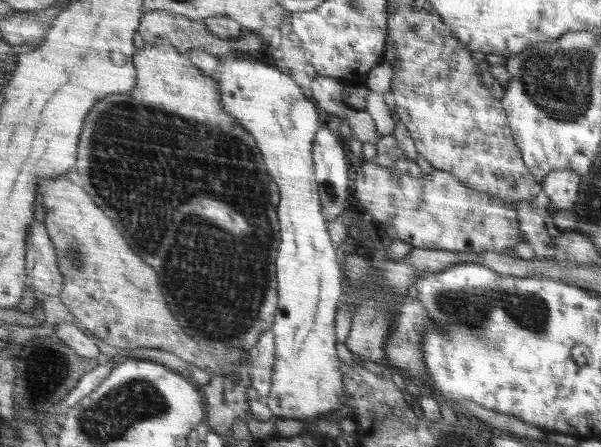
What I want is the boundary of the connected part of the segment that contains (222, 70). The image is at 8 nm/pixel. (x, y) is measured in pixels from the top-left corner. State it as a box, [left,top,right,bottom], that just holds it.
[214,52,347,420]

